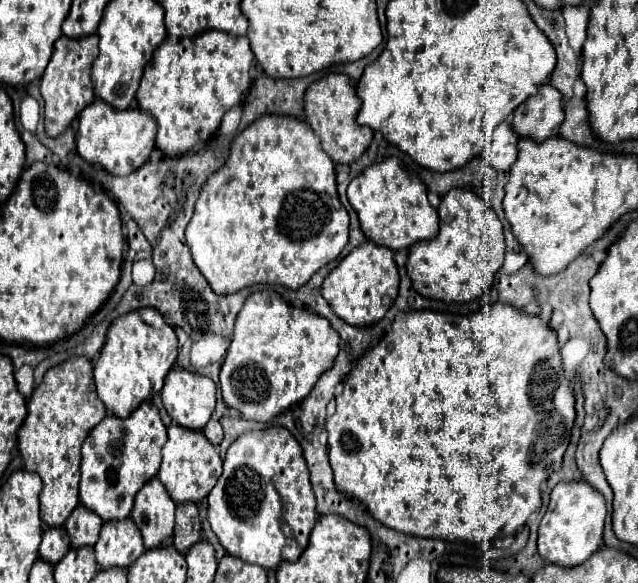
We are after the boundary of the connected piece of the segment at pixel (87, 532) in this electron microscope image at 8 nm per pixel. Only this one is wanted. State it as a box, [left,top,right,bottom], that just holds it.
[65,505,103,549]

